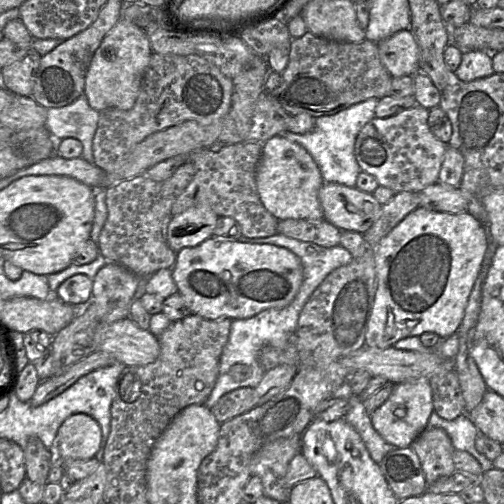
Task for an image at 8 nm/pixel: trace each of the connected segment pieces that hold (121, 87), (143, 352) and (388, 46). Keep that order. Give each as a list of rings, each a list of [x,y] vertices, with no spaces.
[[[119,20],[106,34],[100,46],[95,51],[86,72],[84,94],[89,105],[98,112],[110,108],[119,110],[132,109],[139,94],[142,79],[150,63],[152,54],[153,51],[147,34],[138,26],[127,21]]]
[[[124,318],[112,323],[102,334],[99,350],[110,353],[116,361],[127,365],[147,365],[154,362],[160,353],[158,337],[150,330],[142,329],[132,319]]]
[[[410,29],[396,32],[377,46],[381,62],[392,77],[413,76],[420,71],[419,49]]]

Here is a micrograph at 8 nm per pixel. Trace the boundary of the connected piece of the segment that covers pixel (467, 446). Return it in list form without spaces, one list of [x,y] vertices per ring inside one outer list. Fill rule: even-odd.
[[[433,411],[430,415],[427,427],[444,429],[450,436],[454,448],[467,451],[473,455],[480,463],[483,473],[494,468],[493,462],[489,460],[484,453],[480,453],[476,450],[475,440],[479,430],[465,412],[454,420],[446,420]]]

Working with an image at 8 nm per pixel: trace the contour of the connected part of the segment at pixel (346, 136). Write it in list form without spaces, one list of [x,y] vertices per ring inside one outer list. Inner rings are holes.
[[[369,98],[353,104],[336,114],[315,117],[312,131],[296,134],[283,131],[278,134],[304,147],[318,165],[324,182],[334,182],[349,187],[355,187],[357,177],[362,171],[355,157],[355,141],[360,130],[375,117],[375,108],[379,99]]]

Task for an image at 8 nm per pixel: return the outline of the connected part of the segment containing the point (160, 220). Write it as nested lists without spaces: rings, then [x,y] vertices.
[[[186,161],[170,178],[163,181],[155,181],[140,174],[106,187],[107,219],[97,245],[108,262],[118,263],[141,278],[174,266],[176,252],[163,237],[162,226],[164,222],[169,223],[173,203],[191,182],[194,174],[194,165]]]

